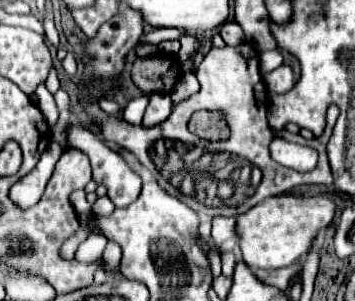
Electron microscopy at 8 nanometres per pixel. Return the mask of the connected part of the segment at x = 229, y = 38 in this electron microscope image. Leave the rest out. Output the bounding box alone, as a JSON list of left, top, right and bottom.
[220,22,244,46]

